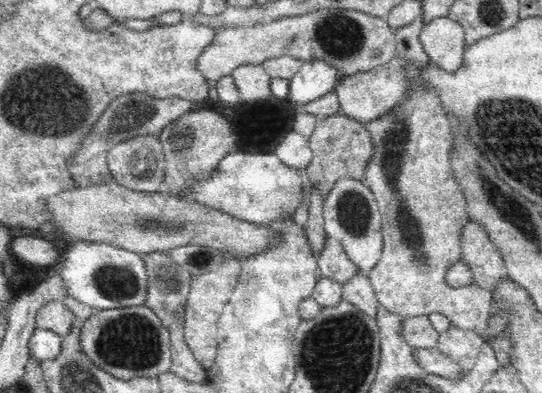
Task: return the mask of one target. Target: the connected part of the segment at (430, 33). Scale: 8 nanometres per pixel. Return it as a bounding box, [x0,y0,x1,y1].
[421,17,466,72]

